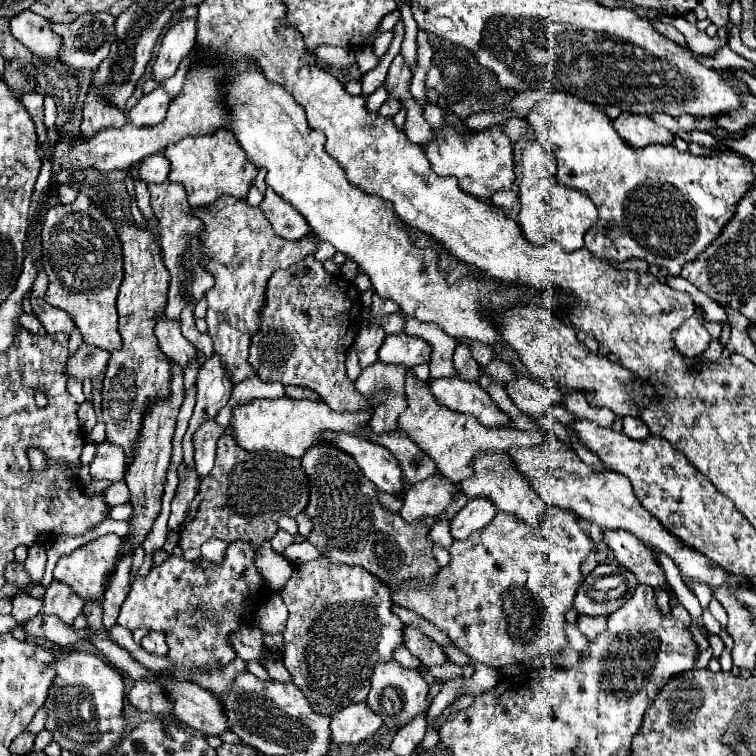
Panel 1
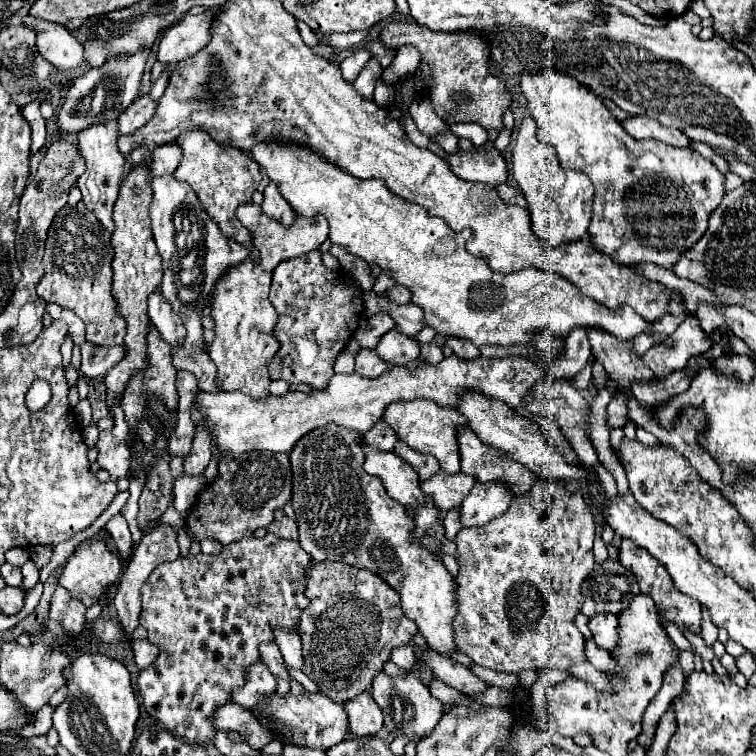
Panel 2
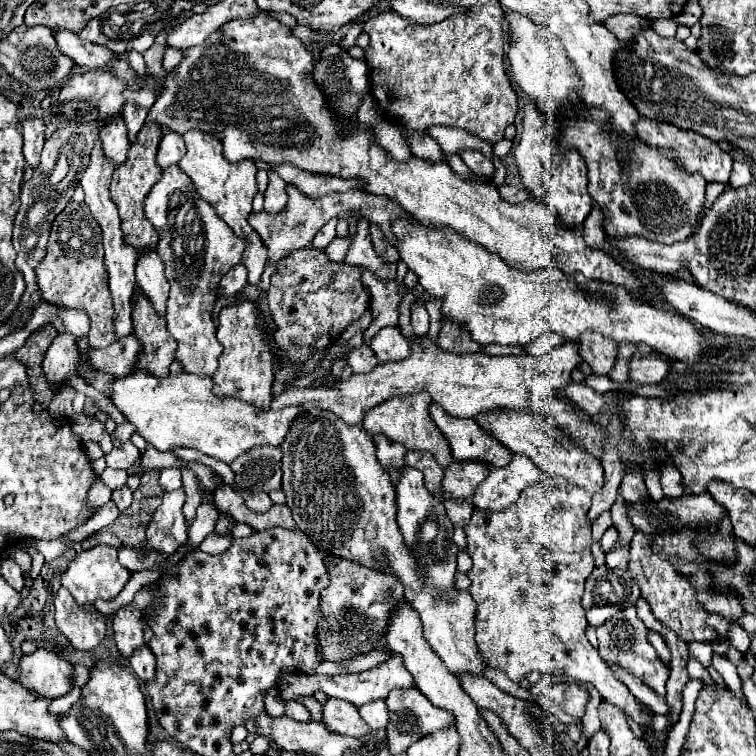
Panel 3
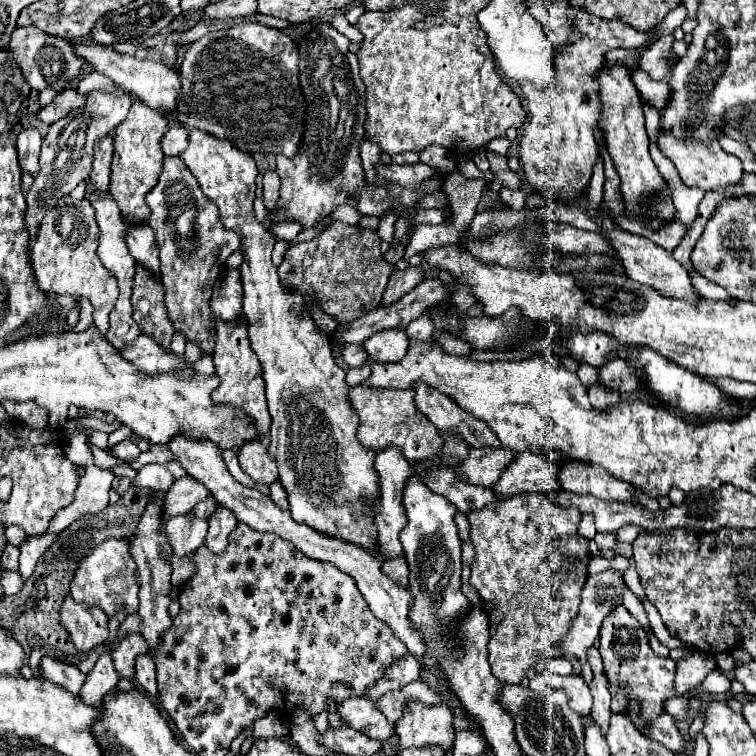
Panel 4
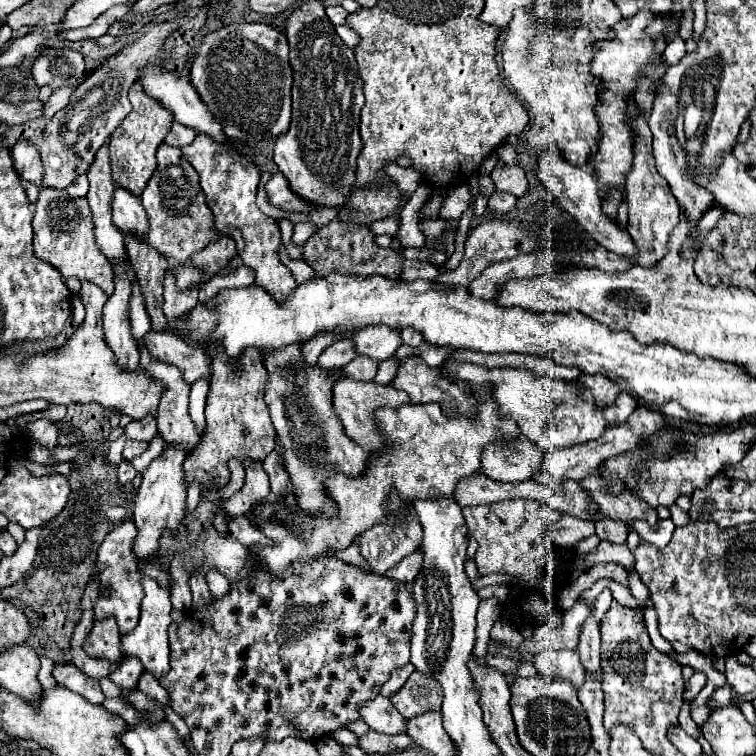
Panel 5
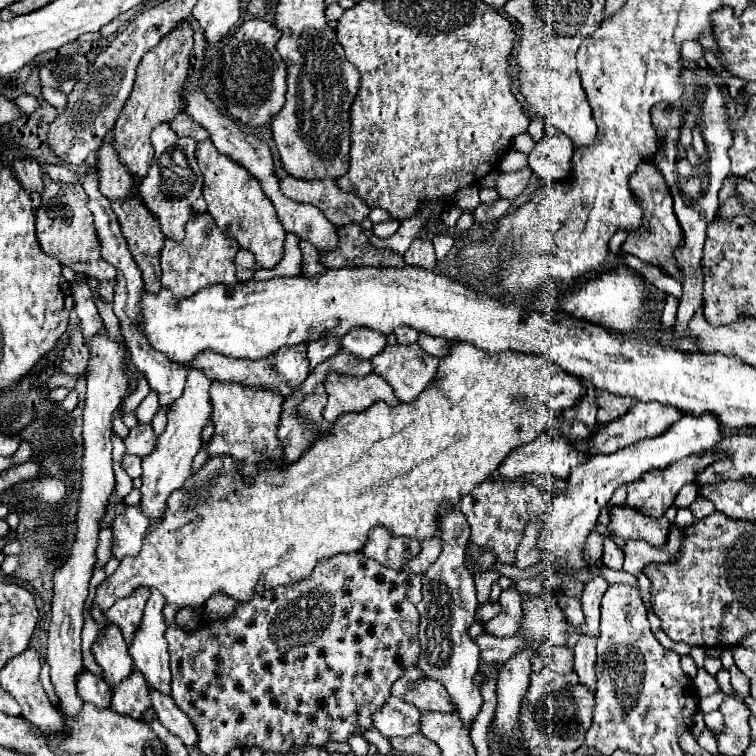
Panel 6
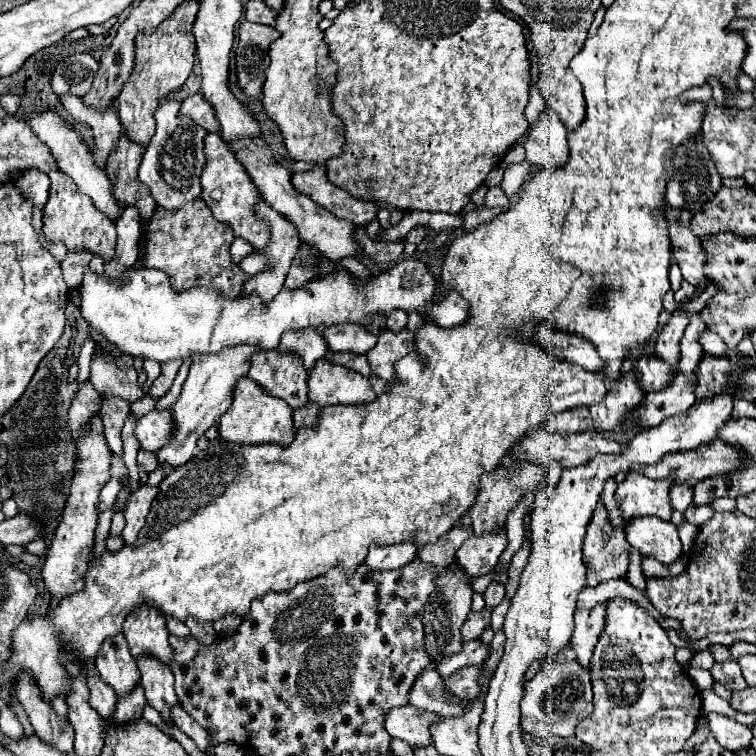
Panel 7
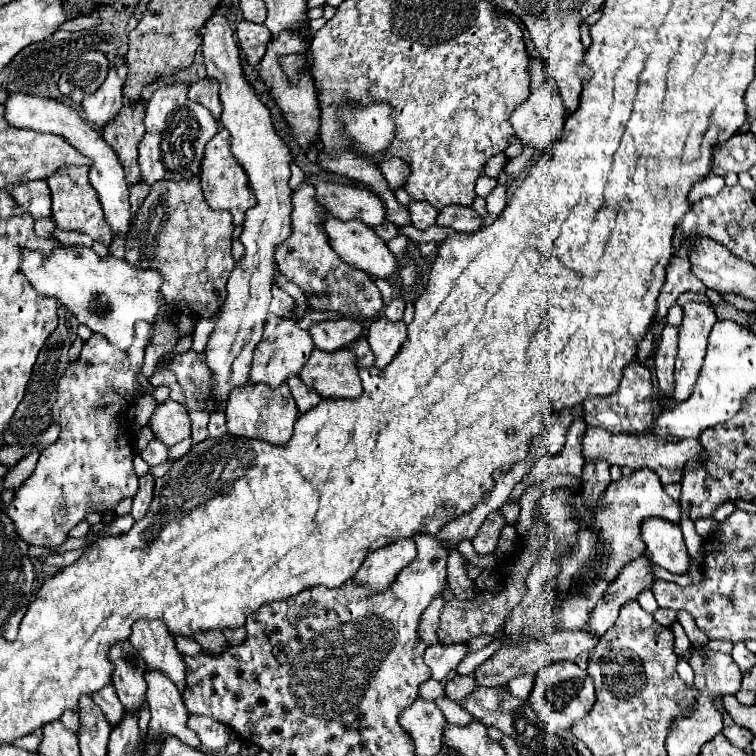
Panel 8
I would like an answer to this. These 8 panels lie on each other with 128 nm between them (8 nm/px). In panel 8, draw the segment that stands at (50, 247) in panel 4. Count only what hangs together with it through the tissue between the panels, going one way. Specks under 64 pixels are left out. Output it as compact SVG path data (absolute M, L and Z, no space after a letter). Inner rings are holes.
M86 166L66 168L66 172L56 172L54 176L48 178L48 186L52 190L52 212L54 212L52 218L58 224L58 228L84 232L84 234L92 236L92 240L102 242L104 246L110 246L112 232L110 232L110 226L104 222L104 214L102 214L96 190L88 182L88 168Z

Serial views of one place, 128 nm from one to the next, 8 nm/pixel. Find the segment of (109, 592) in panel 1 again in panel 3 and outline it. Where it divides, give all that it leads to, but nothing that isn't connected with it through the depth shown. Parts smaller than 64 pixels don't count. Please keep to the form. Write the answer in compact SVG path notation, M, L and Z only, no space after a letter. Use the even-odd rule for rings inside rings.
M120 486L120 488L116 488L116 490L112 492L112 500L116 502L118 510L124 512L124 510L130 506L130 502L132 502L132 492L130 492L130 488L128 488L128 486Z

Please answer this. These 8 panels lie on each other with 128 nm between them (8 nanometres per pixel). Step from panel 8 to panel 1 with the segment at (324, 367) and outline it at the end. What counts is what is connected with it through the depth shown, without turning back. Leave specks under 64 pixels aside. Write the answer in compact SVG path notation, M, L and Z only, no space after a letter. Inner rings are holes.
M408 368L406 370L406 402L408 408L398 416L398 428L402 428L410 440L418 448L422 448L438 466L438 472L450 478L452 482L462 482L470 476L470 462L478 452L486 450L510 450L518 446L536 446L542 442L540 432L522 432L514 426L510 428L486 428L482 426L474 416L470 414L458 414L442 404L436 402L436 398L430 392L428 382L418 380Z

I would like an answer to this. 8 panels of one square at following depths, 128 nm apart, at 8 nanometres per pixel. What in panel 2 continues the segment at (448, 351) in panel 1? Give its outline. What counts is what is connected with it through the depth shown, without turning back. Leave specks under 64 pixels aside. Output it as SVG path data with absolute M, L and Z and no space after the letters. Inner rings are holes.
M574 328L564 340L564 350L550 366L542 368L538 362L520 356L508 358L484 358L462 360L454 354L444 358L436 366L424 364L416 368L392 366L378 378L366 378L360 374L334 374L328 388L304 392L288 392L286 396L268 396L266 400L254 400L242 392L202 392L198 390L192 400L192 408L198 408L204 416L202 424L210 432L212 444L218 448L220 456L238 458L242 452L252 450L270 450L270 452L290 452L300 436L320 428L328 422L336 422L348 430L360 434L368 432L376 424L390 402L396 400L414 400L430 398L440 406L458 408L462 394L482 392L484 396L498 398L514 408L526 406L526 396L532 388L552 372L552 378L572 378L578 374L590 360L590 342L588 334L582 328Z

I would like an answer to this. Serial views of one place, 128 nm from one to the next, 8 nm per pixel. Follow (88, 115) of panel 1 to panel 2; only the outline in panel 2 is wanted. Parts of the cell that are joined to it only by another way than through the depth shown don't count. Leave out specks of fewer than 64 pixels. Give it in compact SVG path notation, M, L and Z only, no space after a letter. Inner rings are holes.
M108 120L96 126L90 126L88 130L78 134L78 142L80 142L80 150L86 158L86 172L78 178L76 186L82 190L82 200L86 204L86 208L102 222L102 226L108 232L114 232L114 220L112 220L112 206L116 202L118 196L118 188L120 188L120 178L124 174L124 164L126 158L120 154L118 146L116 146L116 120Z

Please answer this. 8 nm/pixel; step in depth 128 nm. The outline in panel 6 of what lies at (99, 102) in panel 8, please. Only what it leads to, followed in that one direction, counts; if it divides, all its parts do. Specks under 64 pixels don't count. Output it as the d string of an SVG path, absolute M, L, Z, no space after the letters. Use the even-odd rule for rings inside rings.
M42 88L42 96L44 96L58 112L66 110L66 106L68 106L68 98L64 96L64 92L58 92L58 90L54 90L54 88ZM112 138L102 140L94 152L94 166L100 176L100 190L110 200L124 200L132 192L132 176L126 172L120 156L112 144Z

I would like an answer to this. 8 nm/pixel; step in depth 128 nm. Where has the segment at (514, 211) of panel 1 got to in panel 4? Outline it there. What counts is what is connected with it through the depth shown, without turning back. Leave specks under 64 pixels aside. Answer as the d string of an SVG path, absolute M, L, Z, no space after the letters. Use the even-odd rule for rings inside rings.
M502 188L500 190L500 202L512 210L522 210L526 204L526 194L522 190L510 190Z

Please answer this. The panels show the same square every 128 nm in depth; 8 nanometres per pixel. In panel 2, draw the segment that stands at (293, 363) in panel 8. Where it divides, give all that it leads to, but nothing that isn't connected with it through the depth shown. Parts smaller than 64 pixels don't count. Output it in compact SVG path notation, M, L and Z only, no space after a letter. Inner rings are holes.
M362 348L358 354L356 354L356 372L362 374L362 376L368 376L368 378L376 378L380 376L382 372L386 372L388 366L384 364L382 358L376 356L374 350L370 348Z

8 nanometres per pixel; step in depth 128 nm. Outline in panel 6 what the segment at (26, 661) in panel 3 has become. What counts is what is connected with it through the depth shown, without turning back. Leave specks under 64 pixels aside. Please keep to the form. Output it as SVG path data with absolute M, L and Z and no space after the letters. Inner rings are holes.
M84 670L82 676L78 676L78 694L84 702L90 702L98 708L110 708L112 690L110 686L96 674Z

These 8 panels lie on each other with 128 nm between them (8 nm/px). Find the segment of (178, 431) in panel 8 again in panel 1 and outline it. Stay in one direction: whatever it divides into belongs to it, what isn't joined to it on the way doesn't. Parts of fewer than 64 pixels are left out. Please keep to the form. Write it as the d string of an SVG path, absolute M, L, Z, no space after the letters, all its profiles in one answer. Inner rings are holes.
M104 440L98 444L98 452L90 462L90 476L96 480L118 482L124 478L126 468L126 452L122 446Z

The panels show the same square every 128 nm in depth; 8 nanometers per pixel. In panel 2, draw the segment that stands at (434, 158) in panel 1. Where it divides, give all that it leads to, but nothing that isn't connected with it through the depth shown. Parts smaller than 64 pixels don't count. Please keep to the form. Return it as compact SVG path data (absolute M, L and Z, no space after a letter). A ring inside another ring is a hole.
M478 148L476 152L460 150L458 154L450 154L446 158L446 162L452 166L452 170L458 178L470 180L470 182L482 182L492 188L506 182L506 176L508 176L506 162L504 162L502 154L494 148L490 148L490 150Z

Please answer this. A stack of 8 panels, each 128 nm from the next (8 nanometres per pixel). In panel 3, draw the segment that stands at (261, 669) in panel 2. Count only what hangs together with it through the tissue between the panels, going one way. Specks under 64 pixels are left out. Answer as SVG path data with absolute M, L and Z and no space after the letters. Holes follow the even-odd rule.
M276 686L270 692L266 692L266 712L270 718L282 718L284 716L284 700L280 698L280 692Z

